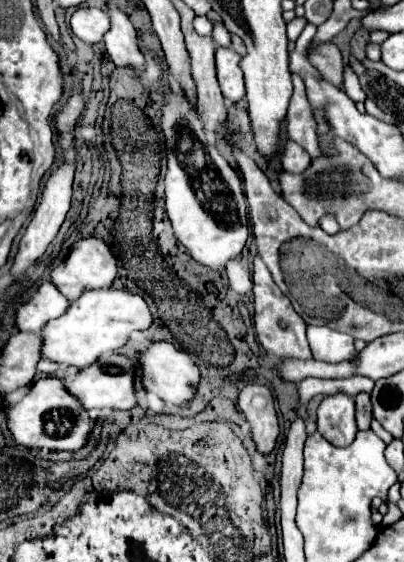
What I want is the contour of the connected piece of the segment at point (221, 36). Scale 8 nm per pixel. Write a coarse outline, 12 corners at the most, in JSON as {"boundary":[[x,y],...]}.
{"boundary":[[223,24],[213,26],[217,46],[231,46],[229,30]]}

